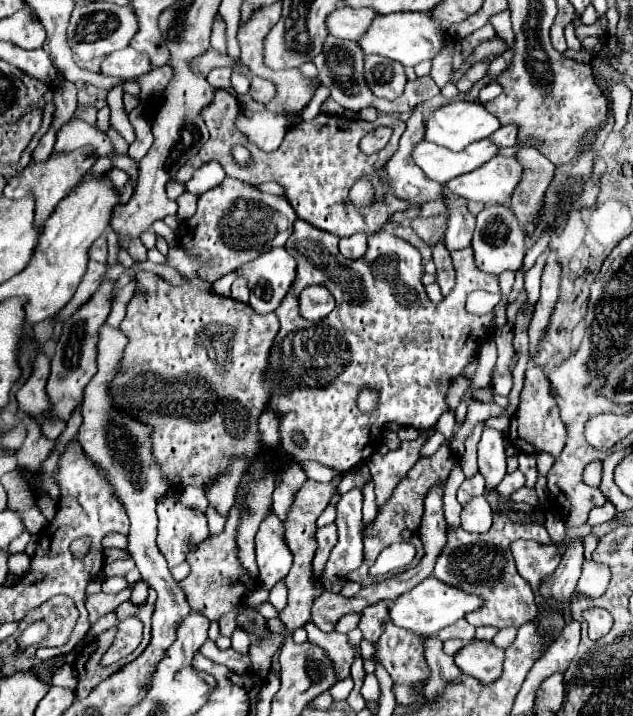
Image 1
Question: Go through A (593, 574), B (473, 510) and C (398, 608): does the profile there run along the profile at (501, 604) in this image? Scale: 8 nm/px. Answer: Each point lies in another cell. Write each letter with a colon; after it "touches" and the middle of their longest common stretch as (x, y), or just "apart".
A: apart
B: touches (479, 533)
C: touches (462, 589)

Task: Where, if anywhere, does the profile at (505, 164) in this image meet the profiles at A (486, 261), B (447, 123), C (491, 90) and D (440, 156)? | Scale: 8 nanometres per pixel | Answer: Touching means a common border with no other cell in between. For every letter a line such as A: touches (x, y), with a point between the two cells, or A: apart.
A: touches (496, 203)
B: apart
C: apart
D: touches (472, 170)

